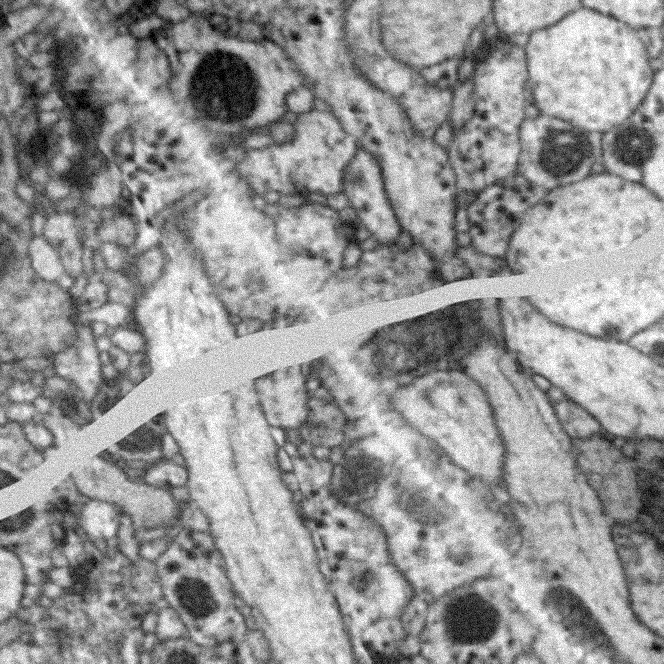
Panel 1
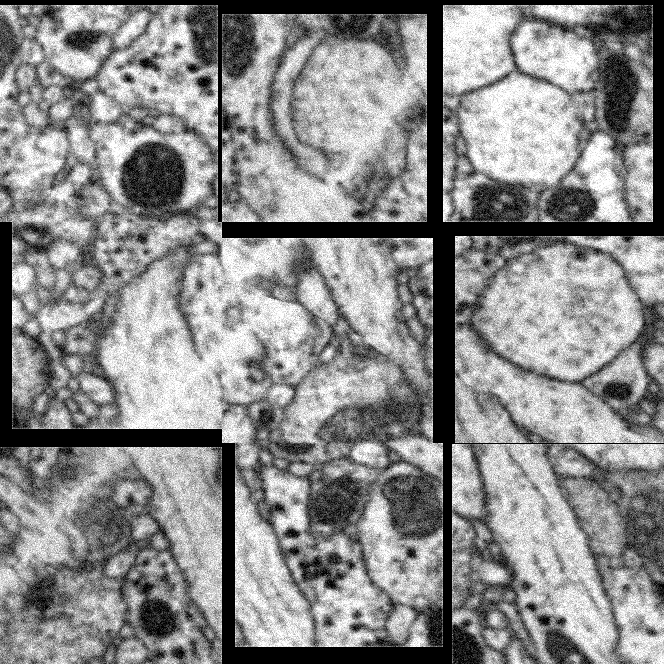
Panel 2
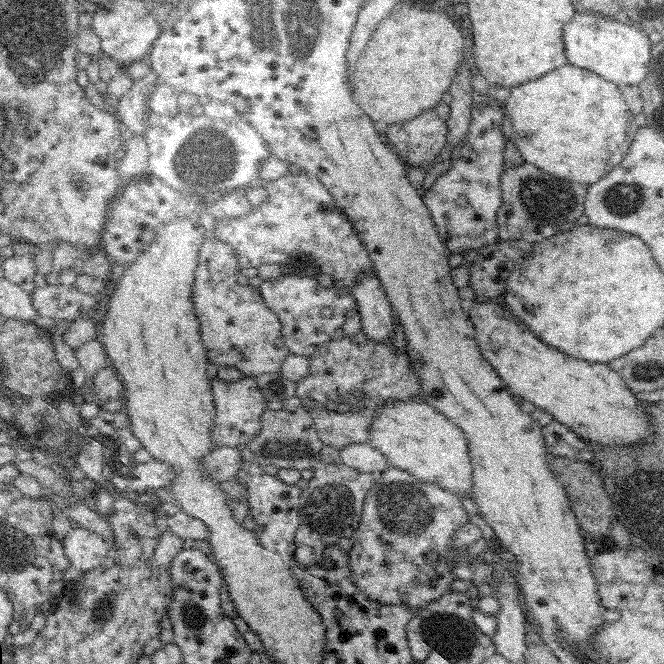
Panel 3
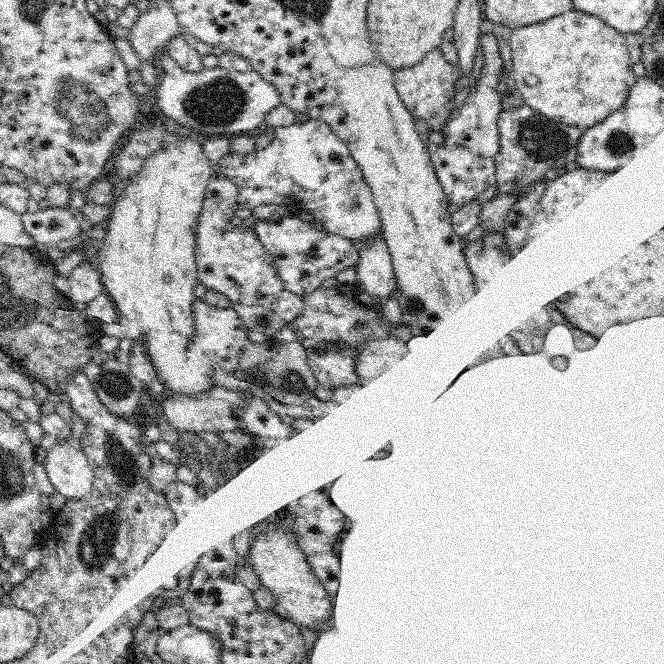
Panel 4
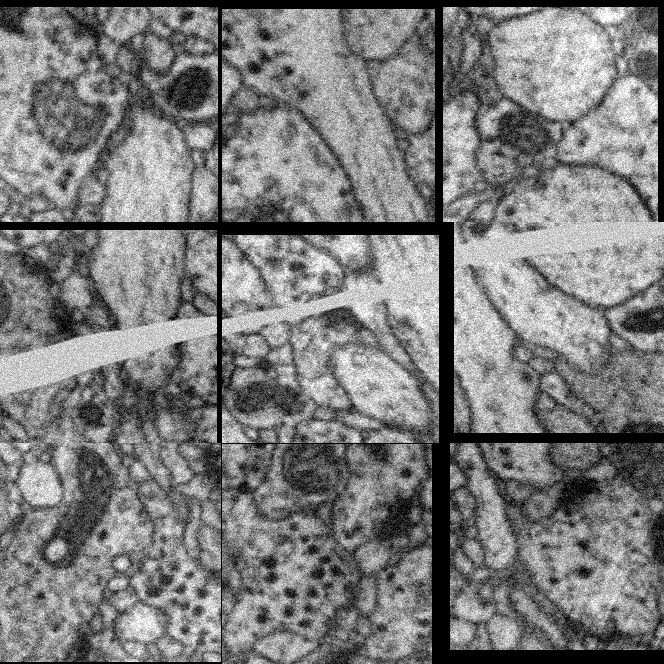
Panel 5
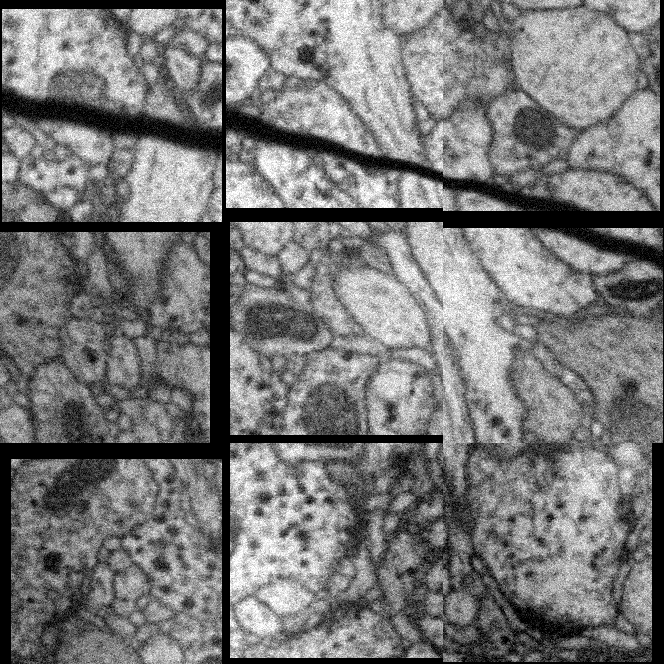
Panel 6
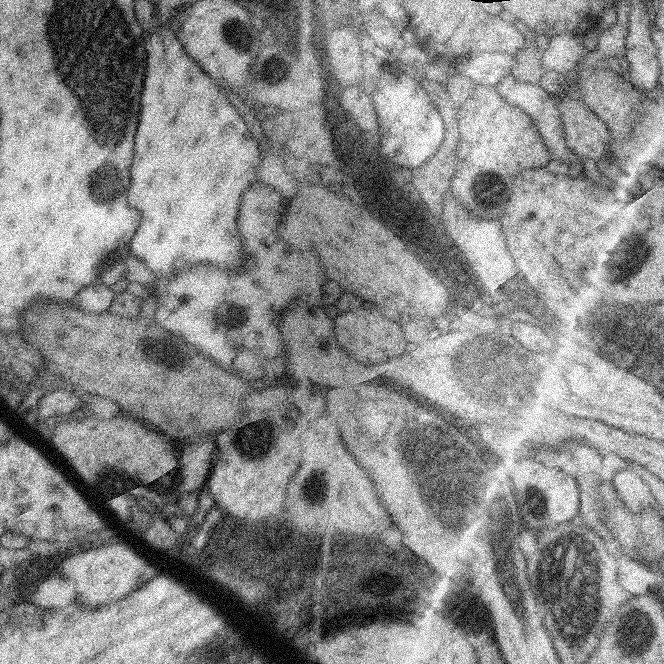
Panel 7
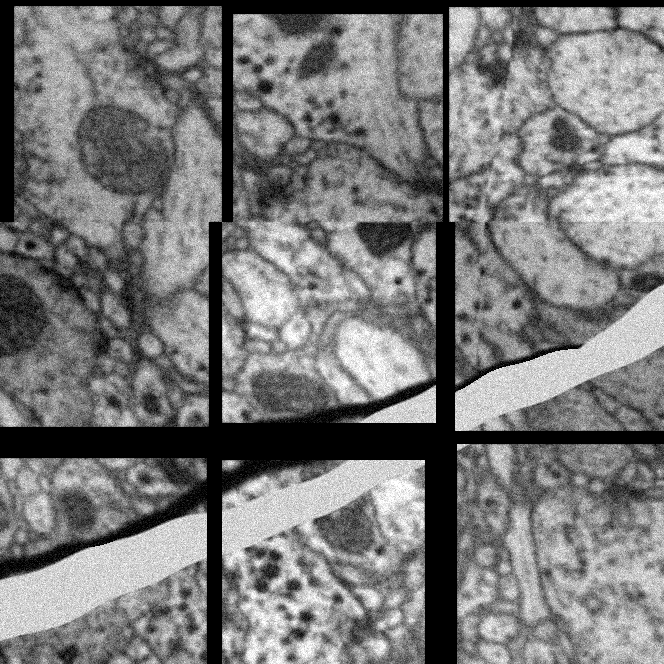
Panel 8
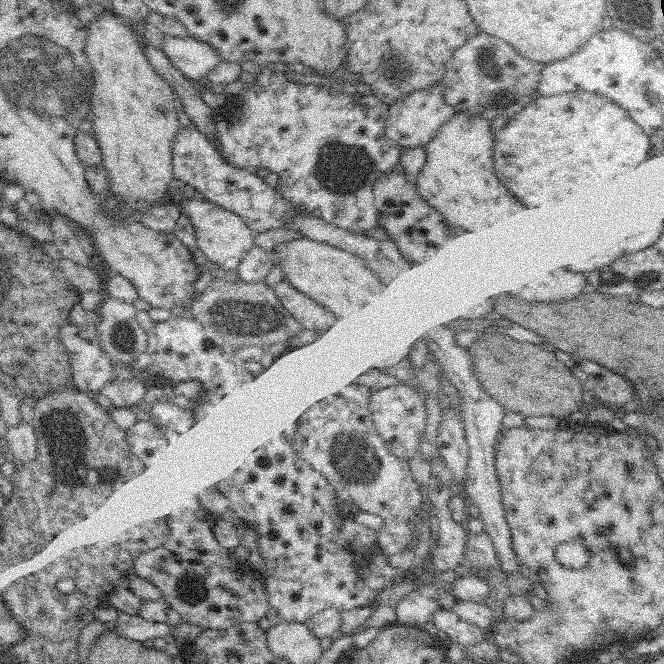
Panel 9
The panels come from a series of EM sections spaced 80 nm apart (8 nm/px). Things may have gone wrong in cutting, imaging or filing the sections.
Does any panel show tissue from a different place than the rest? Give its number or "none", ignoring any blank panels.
7

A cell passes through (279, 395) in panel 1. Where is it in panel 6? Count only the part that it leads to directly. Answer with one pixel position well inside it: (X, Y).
(193, 297)

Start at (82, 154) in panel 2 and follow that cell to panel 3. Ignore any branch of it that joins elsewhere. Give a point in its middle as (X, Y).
(132, 109)

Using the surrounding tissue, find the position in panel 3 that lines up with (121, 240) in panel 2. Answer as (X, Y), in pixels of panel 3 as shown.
(124, 230)

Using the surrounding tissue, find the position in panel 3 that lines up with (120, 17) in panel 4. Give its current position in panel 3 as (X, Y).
(110, 82)

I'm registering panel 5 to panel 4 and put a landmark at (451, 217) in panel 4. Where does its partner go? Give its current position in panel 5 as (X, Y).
(430, 216)

